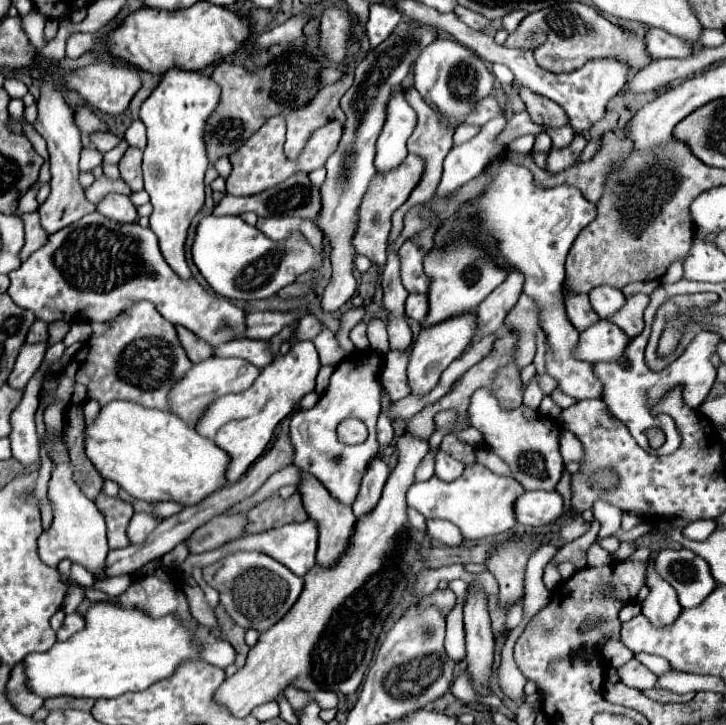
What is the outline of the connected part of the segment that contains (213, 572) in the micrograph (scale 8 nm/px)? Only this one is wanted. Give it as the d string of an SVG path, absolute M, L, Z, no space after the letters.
M236 551L226 555L204 569L204 581L220 593L220 603L236 625L260 633L268 631L292 609L304 587L304 581L288 567L258 551Z

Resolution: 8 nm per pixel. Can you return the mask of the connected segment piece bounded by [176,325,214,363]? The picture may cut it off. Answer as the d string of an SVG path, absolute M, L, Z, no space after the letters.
M180 325L176 327L176 331L178 331L178 339L180 339L180 343L182 343L182 347L184 347L184 351L186 351L188 359L192 363L198 363L198 361L204 361L204 359L212 357L214 349L206 341L198 339L192 331L188 331L188 329L180 327Z

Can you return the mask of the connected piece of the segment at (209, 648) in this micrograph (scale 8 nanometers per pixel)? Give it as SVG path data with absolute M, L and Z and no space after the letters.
M210 641L210 643L204 643L202 649L200 649L200 659L206 661L206 663L212 663L220 669L228 667L234 663L234 649L230 643L226 641Z

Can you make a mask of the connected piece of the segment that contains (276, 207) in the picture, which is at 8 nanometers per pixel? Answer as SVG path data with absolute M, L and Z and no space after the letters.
M298 173L298 175L292 175L288 181L276 185L264 193L252 195L252 197L224 195L220 205L216 205L216 209L214 209L214 215L242 215L246 211L254 211L258 217L270 213L274 217L300 217L300 219L314 221L320 215L320 191L316 185L310 183L308 175Z

